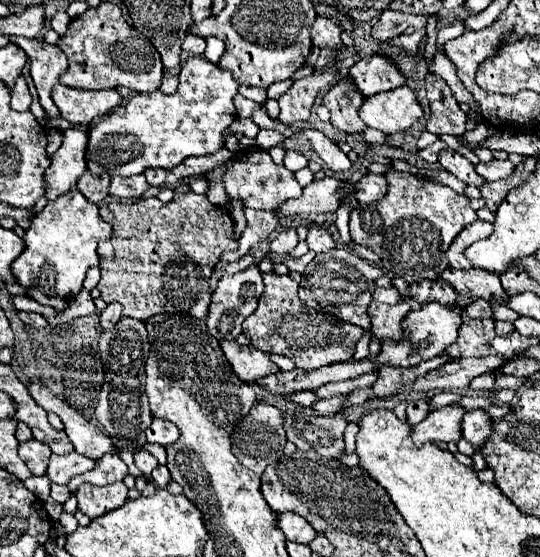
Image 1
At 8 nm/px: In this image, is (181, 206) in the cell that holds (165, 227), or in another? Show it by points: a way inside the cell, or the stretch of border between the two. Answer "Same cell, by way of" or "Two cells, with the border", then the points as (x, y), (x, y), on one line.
Same cell, by way of (177, 219)

